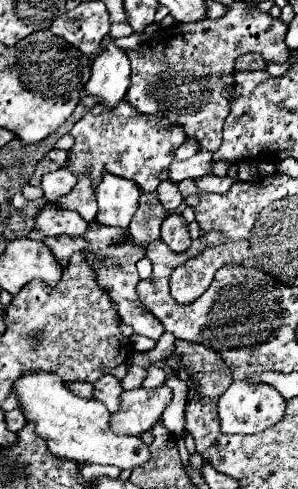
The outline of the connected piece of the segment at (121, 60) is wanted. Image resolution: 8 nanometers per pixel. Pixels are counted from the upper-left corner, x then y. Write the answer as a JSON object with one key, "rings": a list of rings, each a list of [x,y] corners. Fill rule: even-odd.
{"rings":[[[109,39],[107,47],[93,59],[91,79],[87,81],[85,91],[95,95],[107,107],[113,107],[127,93],[129,73],[127,53],[115,45],[115,39]]]}

